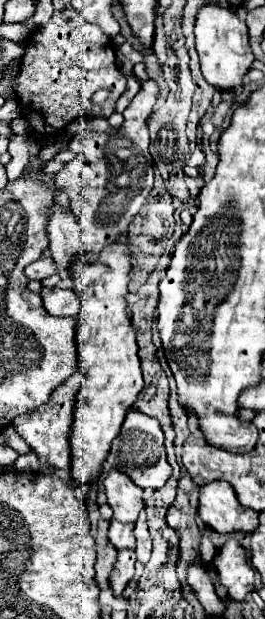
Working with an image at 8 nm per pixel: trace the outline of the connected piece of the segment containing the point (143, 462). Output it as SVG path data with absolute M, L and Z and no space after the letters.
M132 407L126 415L126 421L122 425L120 435L116 437L116 443L112 445L112 457L116 459L114 467L128 473L128 477L140 485L142 489L158 489L162 487L168 477L172 475L172 467L166 463L166 449L164 449L164 433L160 429L160 423L144 413L140 413L136 407Z

